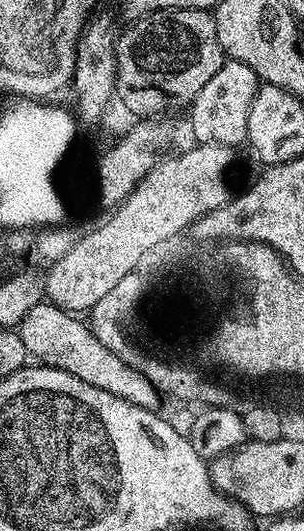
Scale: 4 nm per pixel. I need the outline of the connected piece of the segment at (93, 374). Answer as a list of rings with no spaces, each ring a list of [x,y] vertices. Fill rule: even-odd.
[[[51,303],[34,306],[18,327],[20,338],[29,358],[35,359],[39,364],[51,365],[54,369],[66,371],[102,391],[110,391],[110,395],[118,395],[138,407],[155,410],[156,404],[162,400],[162,397],[155,386],[150,383],[150,379],[143,377],[135,365],[123,361],[121,357],[117,357],[115,353],[102,347],[102,343],[98,343],[91,328],[85,322],[83,325],[80,320],[79,316]]]

